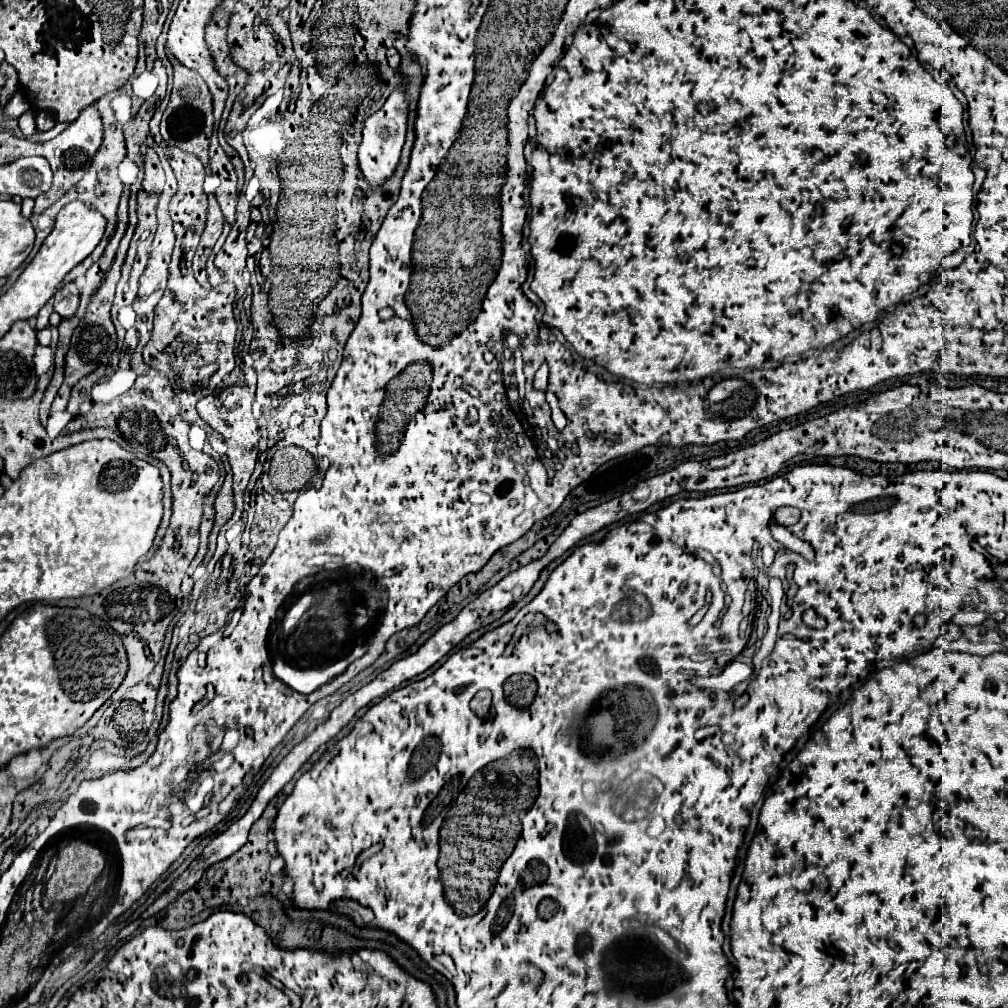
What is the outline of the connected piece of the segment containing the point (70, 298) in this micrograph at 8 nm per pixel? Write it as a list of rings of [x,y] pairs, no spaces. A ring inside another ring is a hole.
[[[67,283],[57,291],[53,301],[55,313],[59,313],[61,319],[71,319],[79,307],[79,289],[75,287],[75,283]]]

